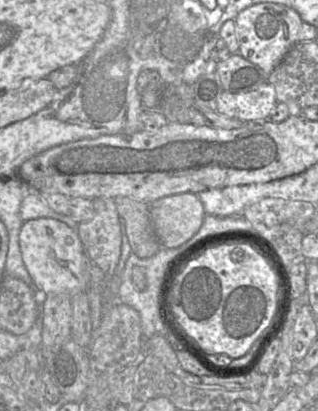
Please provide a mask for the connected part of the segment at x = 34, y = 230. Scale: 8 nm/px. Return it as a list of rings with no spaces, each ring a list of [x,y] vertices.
[[[51,218],[28,220],[21,226],[19,247],[24,265],[38,290],[46,294],[70,295],[87,292],[90,284],[89,259],[76,230]]]

